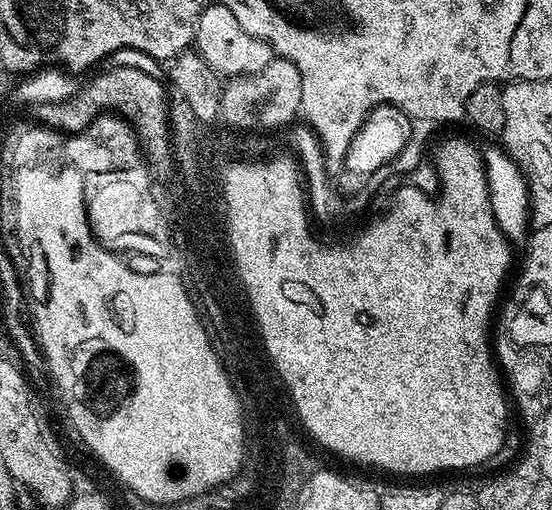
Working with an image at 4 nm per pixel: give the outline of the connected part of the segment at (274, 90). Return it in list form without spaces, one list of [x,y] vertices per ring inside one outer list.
[[[274,57],[266,69],[253,75],[237,75],[223,84],[219,114],[237,132],[276,131],[287,128],[301,114],[302,81],[290,61]]]

